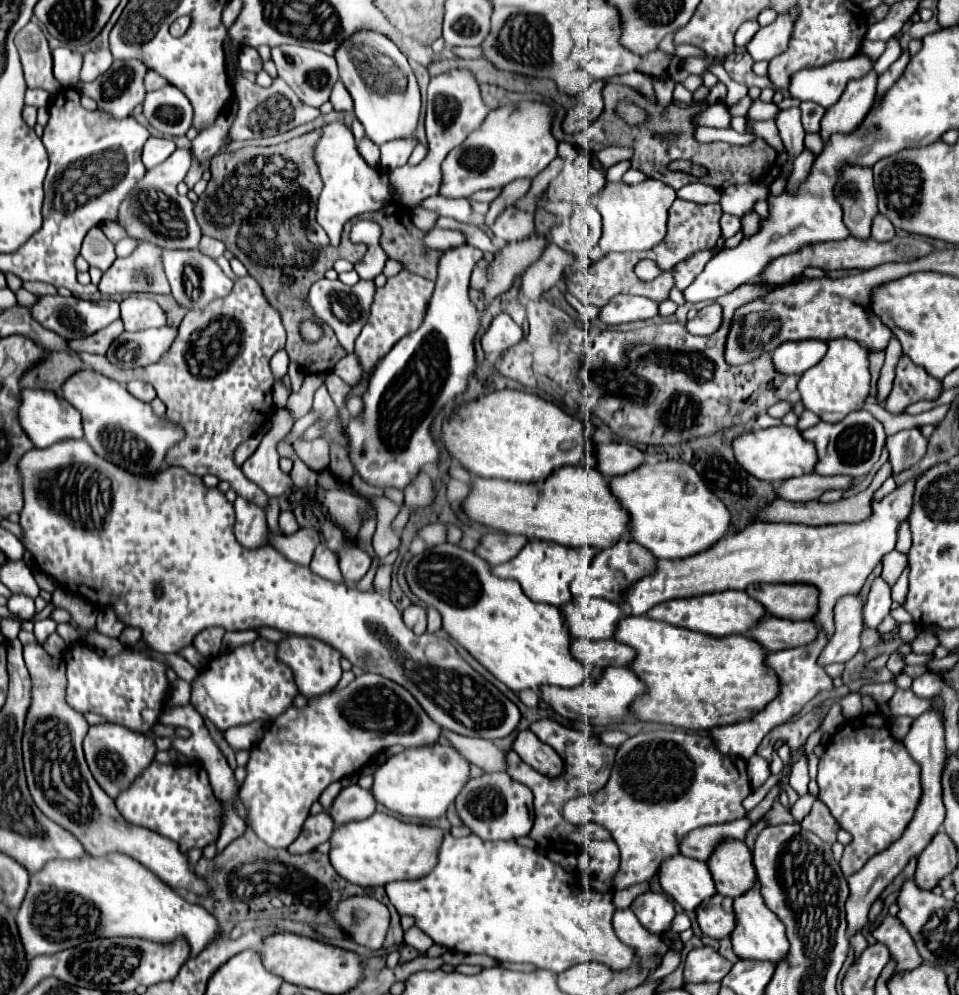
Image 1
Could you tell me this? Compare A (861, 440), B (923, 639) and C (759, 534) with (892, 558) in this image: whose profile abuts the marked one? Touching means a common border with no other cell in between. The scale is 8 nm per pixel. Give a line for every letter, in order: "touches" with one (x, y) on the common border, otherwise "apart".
A: apart
B: apart
C: touches (887, 553)

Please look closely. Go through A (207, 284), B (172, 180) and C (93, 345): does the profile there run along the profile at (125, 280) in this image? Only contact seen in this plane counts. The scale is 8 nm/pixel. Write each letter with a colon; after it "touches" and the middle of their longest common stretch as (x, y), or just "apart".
A: touches (164, 271)
B: touches (151, 243)
C: apart

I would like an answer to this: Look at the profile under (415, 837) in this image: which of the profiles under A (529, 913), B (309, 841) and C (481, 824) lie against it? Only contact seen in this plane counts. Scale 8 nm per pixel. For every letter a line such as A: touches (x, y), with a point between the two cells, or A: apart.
A: touches (425, 873)
B: touches (331, 833)
C: apart

